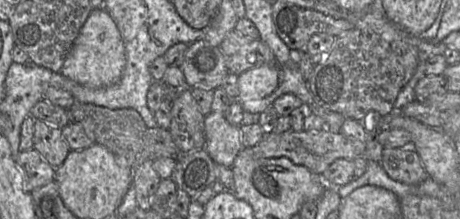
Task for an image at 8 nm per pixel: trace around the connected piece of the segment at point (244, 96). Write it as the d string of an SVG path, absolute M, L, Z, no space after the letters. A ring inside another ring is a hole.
M277 61L275 64L264 64L258 67L248 69L238 75L238 89L239 95L237 101L240 103L243 111L251 113L262 113L267 107L279 96L291 93L296 95L303 102L303 108L308 113L313 113L319 116L327 128L331 132L340 132L340 128L346 117L341 113L328 110L320 106L314 99L307 80L303 77L297 64L291 61L291 64L281 65Z

